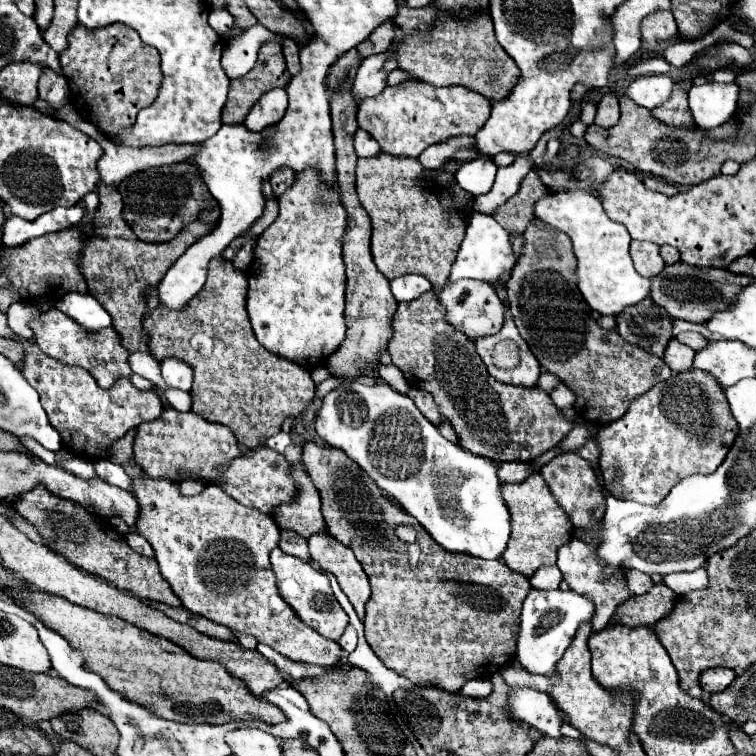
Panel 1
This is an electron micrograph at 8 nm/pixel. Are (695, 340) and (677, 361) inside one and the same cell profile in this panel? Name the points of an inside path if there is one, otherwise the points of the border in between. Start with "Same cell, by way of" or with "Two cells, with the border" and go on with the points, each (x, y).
Two cells, with the border (675, 337), (676, 339), (678, 339), (678, 341), (680, 341), (680, 343), (688, 345), (689, 348), (692, 348), (696, 352)

